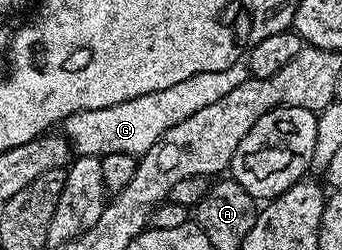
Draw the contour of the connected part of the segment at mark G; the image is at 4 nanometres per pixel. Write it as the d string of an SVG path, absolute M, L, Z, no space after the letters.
M242 61L233 63L228 69L196 73L196 77L188 77L188 81L179 81L177 85L168 85L168 89L153 91L120 105L108 105L104 109L67 115L64 120L64 134L79 156L101 157L110 153L124 153L141 157L148 149L152 149L152 145L156 145L164 132L172 129L172 125L180 125L184 117L192 117L192 113L220 101L224 93L232 93L232 89L236 89L236 85L240 85L247 77L248 67Z

